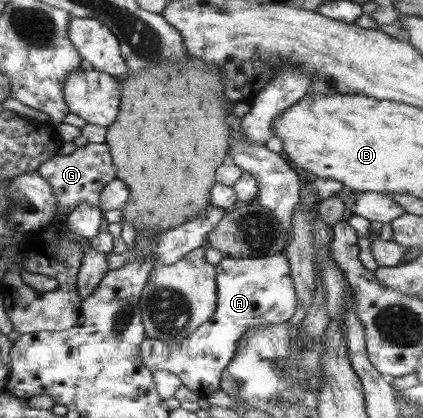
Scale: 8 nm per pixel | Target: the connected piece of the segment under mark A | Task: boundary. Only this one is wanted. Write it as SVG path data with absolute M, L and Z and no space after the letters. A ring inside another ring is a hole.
M285 253L265 257L235 258L224 256L215 265L217 301L213 316L190 336L175 343L145 338L140 345L140 358L145 369L165 370L179 376L182 384L206 398L220 387L223 370L237 351L237 341L259 325L288 322L295 313L297 293Z

